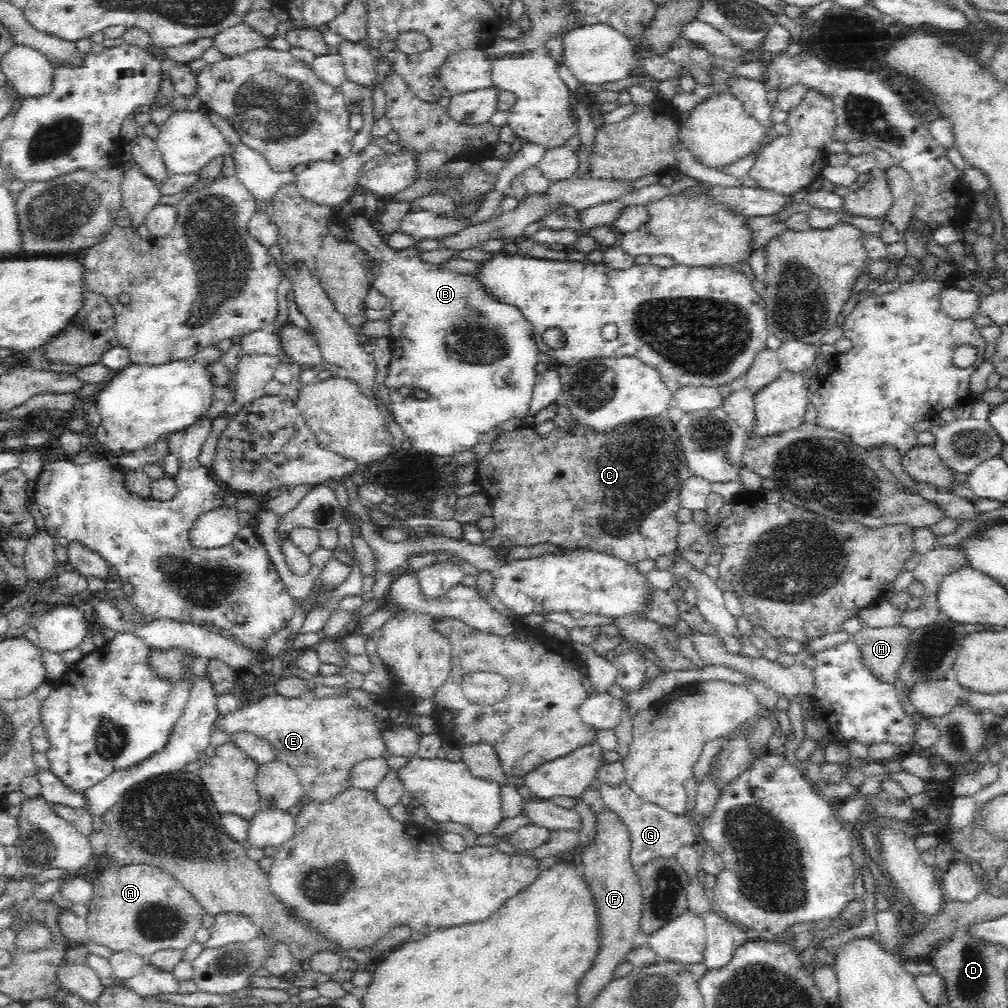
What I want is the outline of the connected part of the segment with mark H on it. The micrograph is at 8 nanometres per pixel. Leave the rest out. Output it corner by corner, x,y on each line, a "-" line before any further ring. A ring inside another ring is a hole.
898,624
886,628
863,626
855,634
849,635
847,641
854,643
858,647
861,660
874,675
879,677
880,682
893,683
894,674
896,674
896,670
900,668
900,662
902,662
904,648
911,645
911,641
908,640
909,637
910,631

